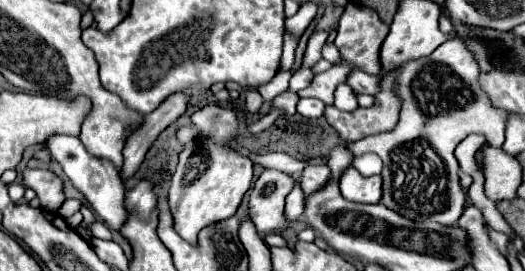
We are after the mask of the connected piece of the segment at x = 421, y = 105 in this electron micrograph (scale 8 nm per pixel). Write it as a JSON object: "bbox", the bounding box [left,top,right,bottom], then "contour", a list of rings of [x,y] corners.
{"bbox":[351,40,509,226],"contour":[[[449,40],[441,44],[427,58],[411,60],[401,68],[397,76],[397,94],[403,98],[403,104],[401,104],[397,126],[389,132],[367,136],[355,142],[355,146],[351,146],[355,156],[365,154],[367,150],[375,150],[381,156],[383,160],[383,204],[387,208],[415,222],[433,220],[433,222],[451,226],[453,222],[459,220],[467,198],[465,198],[463,188],[459,186],[459,162],[453,152],[457,144],[467,134],[473,134],[473,132],[483,134],[491,146],[501,146],[501,138],[505,132],[505,120],[509,116],[505,110],[497,110],[491,106],[487,94],[481,90],[477,82],[479,72],[481,70],[475,62],[475,56],[471,54],[471,50],[467,50],[463,40]]]}

